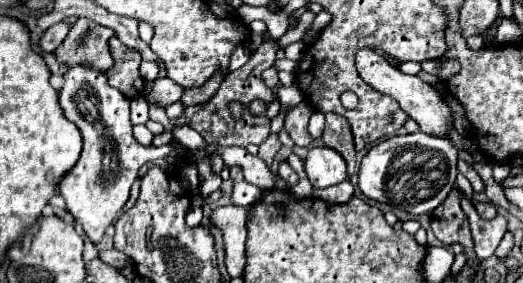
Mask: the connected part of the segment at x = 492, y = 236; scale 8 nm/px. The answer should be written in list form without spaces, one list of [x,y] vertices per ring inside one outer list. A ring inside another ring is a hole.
[[[460,189],[459,196],[461,207],[465,214],[469,216],[471,222],[471,232],[473,232],[473,240],[475,240],[475,252],[479,254],[481,260],[493,256],[495,248],[499,246],[505,230],[507,230],[507,218],[503,214],[499,214],[495,220],[481,220],[473,203],[466,199]]]

